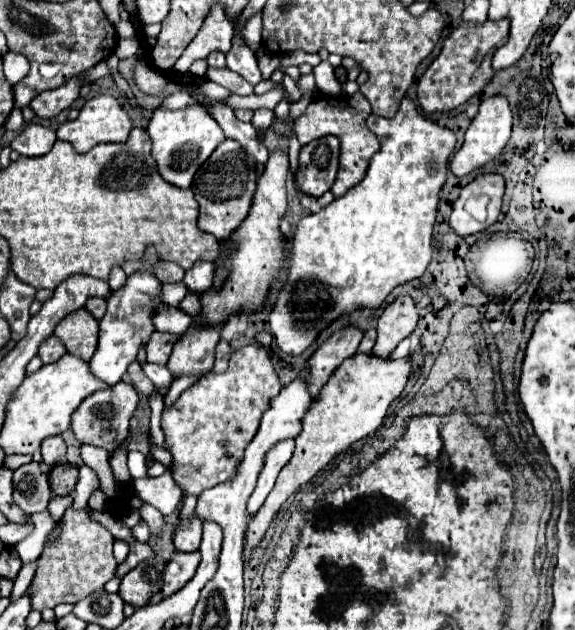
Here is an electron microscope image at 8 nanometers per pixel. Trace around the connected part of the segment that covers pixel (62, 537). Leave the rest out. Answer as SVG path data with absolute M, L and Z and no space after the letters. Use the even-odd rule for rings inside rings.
M74 504L68 506L52 532L56 532L56 538L44 544L42 554L36 560L36 574L28 586L32 588L32 610L38 612L54 608L62 602L76 604L88 598L96 592L96 588L102 588L108 580L112 580L116 572L116 560L112 554L114 536L106 526L90 516L88 506L78 510Z

